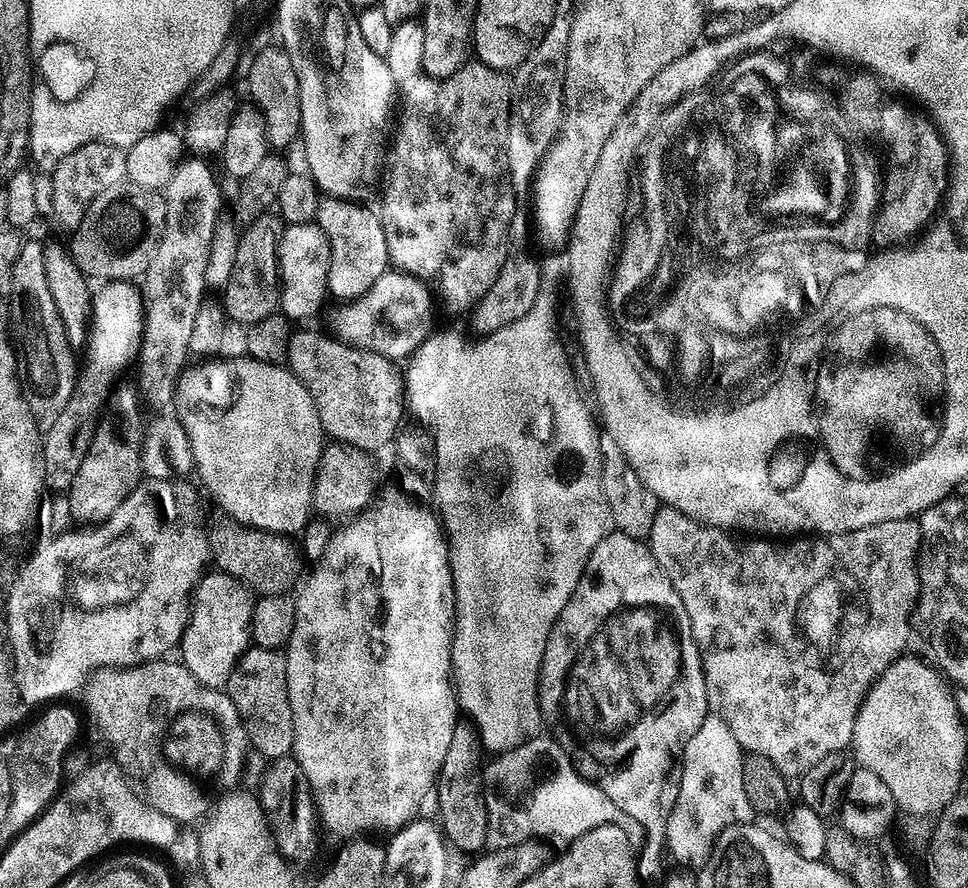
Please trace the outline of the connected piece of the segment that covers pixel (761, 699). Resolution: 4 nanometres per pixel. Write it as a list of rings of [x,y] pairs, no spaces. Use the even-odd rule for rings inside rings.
[[[660,506],[652,519],[646,543],[666,578],[670,578],[674,590],[678,590],[678,598],[682,598],[682,607],[686,609],[686,618],[690,618],[690,634],[700,651],[711,715],[722,718],[722,722],[730,726],[730,734],[734,734],[745,753],[762,754],[762,758],[770,758],[770,762],[774,762],[774,766],[778,766],[778,770],[786,778],[800,778],[828,754],[843,752],[851,745],[856,714],[864,696],[872,688],[877,677],[907,649],[904,647],[908,644],[908,632],[910,636],[912,609],[916,606],[916,595],[920,592],[920,526],[915,519],[909,518],[882,522],[853,532],[839,532],[833,536],[812,534],[807,538],[792,538],[787,542],[748,538],[745,539],[748,540],[745,544],[739,544],[731,538],[736,539],[725,529],[710,528],[678,510]]]

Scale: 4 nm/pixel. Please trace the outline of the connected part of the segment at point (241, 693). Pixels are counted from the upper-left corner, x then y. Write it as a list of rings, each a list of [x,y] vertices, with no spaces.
[[[248,647],[234,666],[226,691],[238,710],[251,751],[262,754],[268,762],[291,753],[294,742],[294,714],[290,710],[290,698],[286,690],[286,658],[283,651]]]

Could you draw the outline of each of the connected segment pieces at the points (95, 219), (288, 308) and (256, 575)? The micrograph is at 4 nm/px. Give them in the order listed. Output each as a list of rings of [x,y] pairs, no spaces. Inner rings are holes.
[[[125,178],[119,184],[110,186],[110,190],[102,190],[102,194],[98,194],[98,198],[90,202],[82,222],[78,227],[71,229],[72,261],[78,266],[78,270],[82,270],[84,276],[96,282],[110,280],[136,282],[143,277],[145,270],[150,266],[150,258],[154,258],[154,253],[158,251],[158,242],[162,242],[165,230],[166,202],[163,191],[138,186],[133,180]]]
[[[315,222],[287,225],[278,242],[276,267],[280,269],[279,311],[292,322],[310,319],[330,296],[330,242],[320,225]]]
[[[231,518],[221,521],[221,524],[211,525],[208,534],[210,560],[219,571],[245,584],[257,597],[283,596],[297,587],[301,579],[302,552],[289,537],[278,532],[251,528],[249,524],[239,524]]]

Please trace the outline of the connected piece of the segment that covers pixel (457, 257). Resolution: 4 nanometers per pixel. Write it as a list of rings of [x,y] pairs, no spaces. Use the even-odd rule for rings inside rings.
[[[469,62],[446,78],[419,75],[415,81],[403,89],[402,99],[398,104],[400,121],[394,124],[394,131],[391,133],[390,143],[386,148],[386,159],[382,165],[382,179],[378,184],[378,189],[380,188],[378,215],[382,226],[382,234],[386,236],[386,250],[388,251],[391,267],[405,272],[408,276],[413,276],[430,286],[431,291],[435,293],[438,300],[438,295],[440,295],[440,300],[444,303],[444,308],[448,312],[471,313],[482,298],[482,294],[486,294],[486,290],[490,290],[490,286],[494,286],[494,278],[498,278],[498,270],[502,270],[506,258],[510,255],[508,244],[510,245],[512,218],[518,212],[518,208],[516,208],[517,193],[512,187],[512,181],[508,174],[507,138],[511,101],[512,81],[505,73],[479,62]]]

